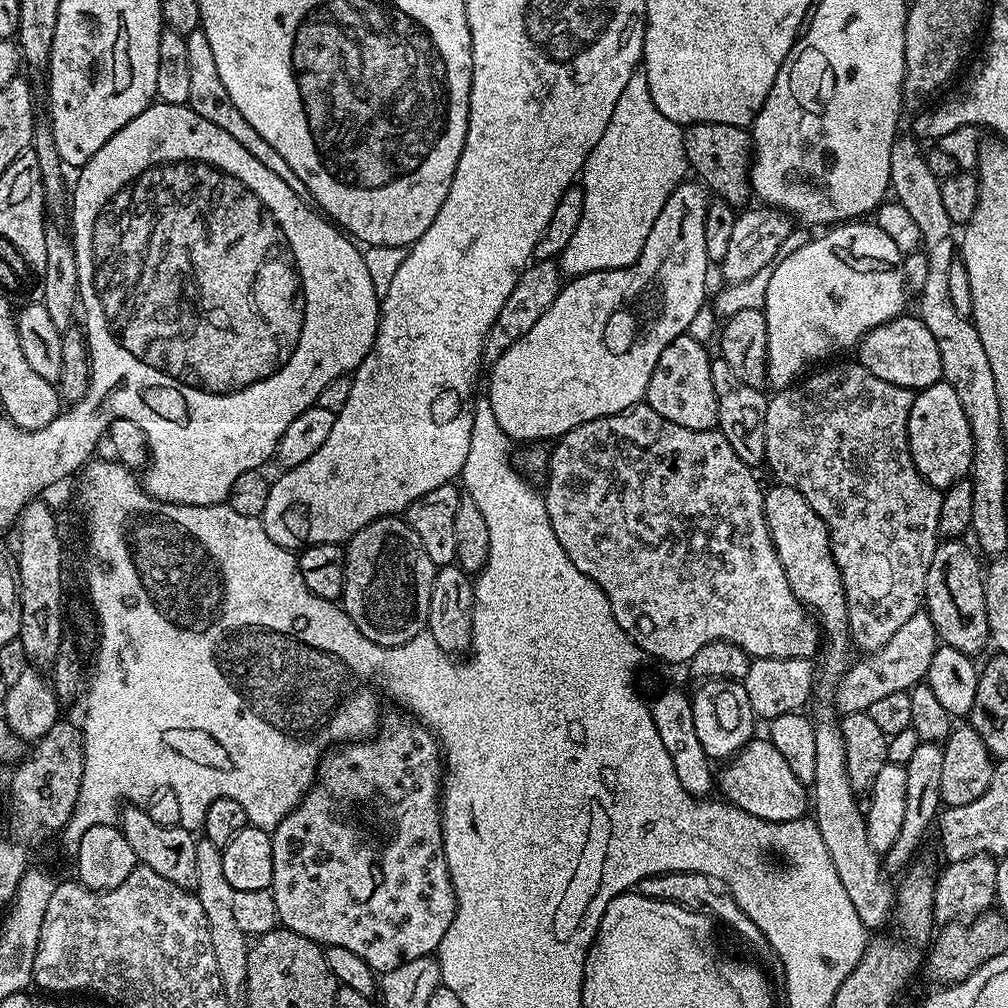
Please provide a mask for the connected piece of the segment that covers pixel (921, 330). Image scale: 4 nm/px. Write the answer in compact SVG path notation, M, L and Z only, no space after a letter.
M901 314L889 324L870 330L860 339L858 345L858 363L870 374L902 386L919 390L929 388L942 380L942 358L938 355L938 342L934 342L930 330L920 321L919 315Z

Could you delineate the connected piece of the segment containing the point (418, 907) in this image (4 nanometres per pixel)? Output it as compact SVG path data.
M408 714L400 715L404 716L390 717L385 722L384 729L382 729L382 724L379 731L371 738L344 742L335 750L329 751L321 759L315 783L304 795L304 799L270 832L274 854L271 890L274 894L274 902L278 906L280 924L306 938L315 940L321 946L342 946L342 950L350 950L350 954L358 954L358 958L362 958L362 962L366 962L377 974L393 972L395 968L406 962L414 962L414 958L433 955L439 949L446 930L450 930L450 922L454 922L456 913L456 892L452 889L452 879L448 876L448 867L444 857L444 840L440 837L442 834L440 825L442 781L446 771L440 741L419 720Z

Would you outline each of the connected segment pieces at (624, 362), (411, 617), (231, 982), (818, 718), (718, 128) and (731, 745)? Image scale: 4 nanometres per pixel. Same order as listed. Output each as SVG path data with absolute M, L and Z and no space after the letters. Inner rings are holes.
M676 203L662 206L662 214L658 214L650 238L646 238L646 246L633 264L609 272L587 272L571 277L546 314L542 314L514 346L491 361L486 406L494 410L494 418L509 440L548 442L591 420L625 412L647 397L650 374L654 374L662 350L666 350L674 338L685 335L690 322L706 308L704 295L708 292L710 267L706 254L708 204Z
M399 515L380 516L362 530L358 530L346 542L344 553L344 612L358 626L358 630L370 642L383 648L397 648L399 644L410 642L417 634L425 631L430 610L430 590L436 577L437 565L430 562L430 554L422 546L422 541L414 530Z
M200 838L196 842L196 853L198 878L194 891L198 902L202 902L202 914L206 914L206 926L210 926L210 946L214 946L214 963L218 965L218 978L222 978L222 986L229 1005L243 1005L250 937L242 930L238 930L234 919L233 899L236 891L232 889L226 873L222 870L222 849L214 846L214 842Z
M820 708L814 715L814 782L810 785L810 804L814 809L814 819L818 826L818 834L822 834L822 842L826 842L826 850L830 854L830 862L834 862L834 870L838 870L838 878L854 902L854 910L858 910L858 918L862 918L864 927L869 930L880 930L884 923L889 923L894 912L896 893L891 884L889 873L884 867L881 853L870 846L870 838L866 838L865 809L858 801L858 794L852 788L850 774L846 770L846 742L842 738L840 720L835 711Z
M722 122L689 124L684 128L684 149L691 171L697 172L716 191L715 195L719 199L733 206L749 203L747 200L748 196L750 200L750 169L754 149L751 135L745 129Z
M705 680L699 686L701 688L690 696L698 739L710 761L727 761L754 739L755 732L752 731L758 725L758 718L750 706L750 698L746 698L743 683L734 680Z

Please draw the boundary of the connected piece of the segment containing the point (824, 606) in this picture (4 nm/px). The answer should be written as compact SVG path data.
M779 482L773 485L772 489L769 487L764 493L766 526L770 530L778 562L782 562L782 570L786 570L786 582L790 582L790 590L794 590L801 604L811 609L822 629L824 641L818 649L819 676L814 696L817 701L820 699L822 703L831 705L836 685L846 674L850 663L848 611L842 574L832 557L832 543L826 522L818 518L814 506L810 506L810 502L806 502L806 498L798 494L798 490Z

